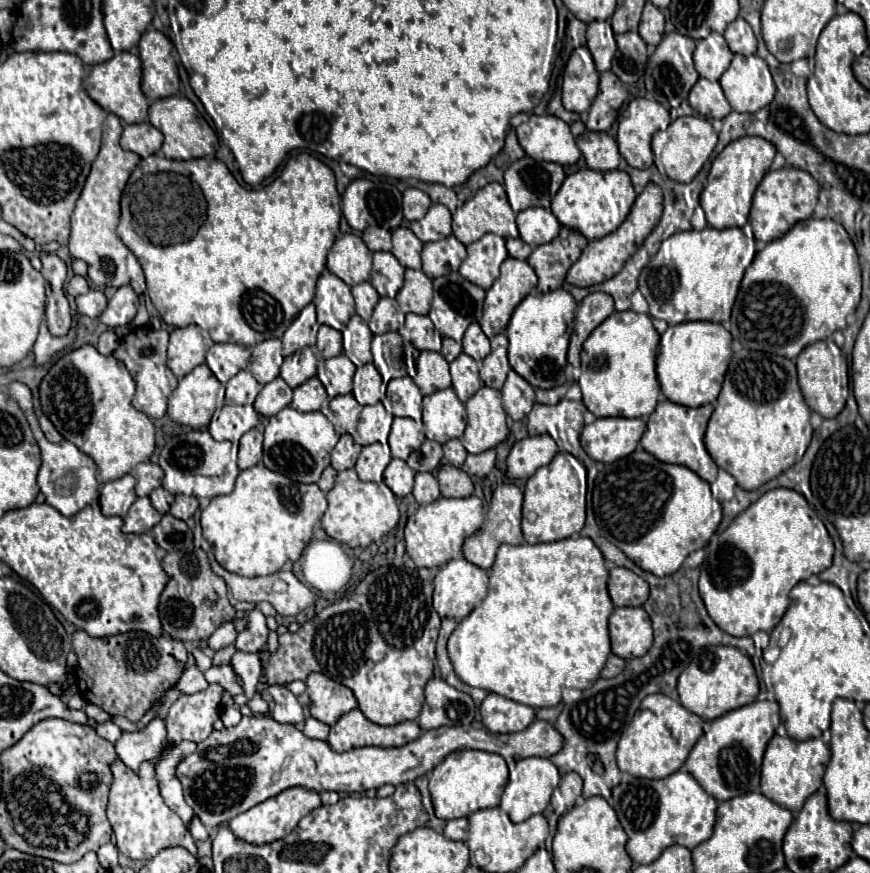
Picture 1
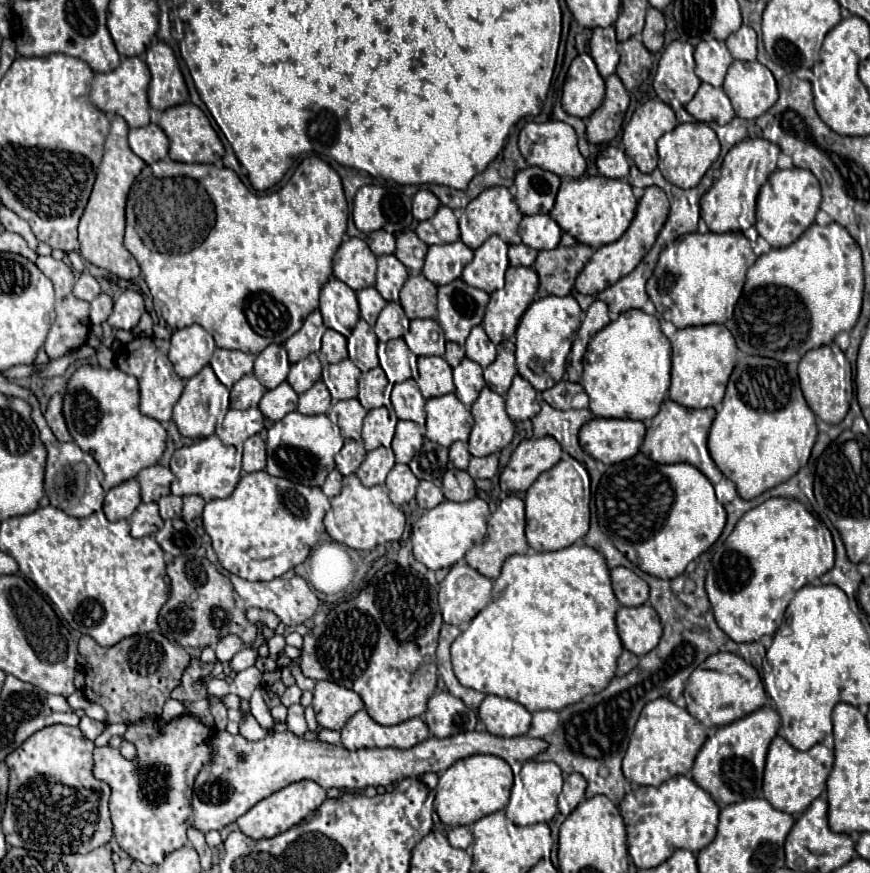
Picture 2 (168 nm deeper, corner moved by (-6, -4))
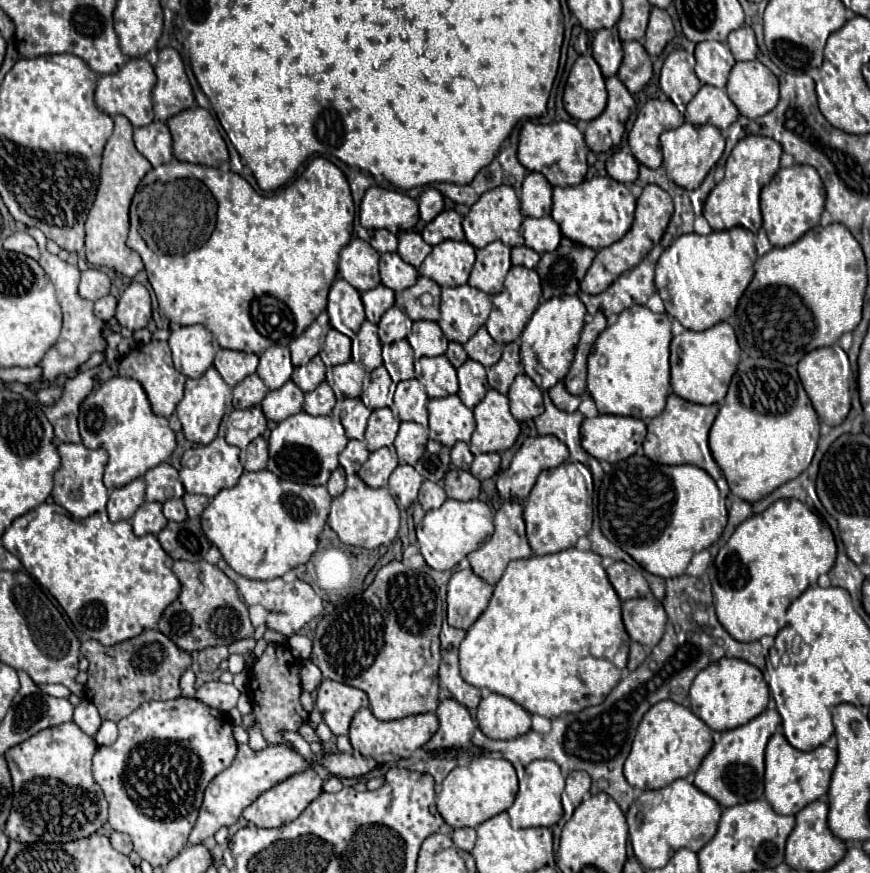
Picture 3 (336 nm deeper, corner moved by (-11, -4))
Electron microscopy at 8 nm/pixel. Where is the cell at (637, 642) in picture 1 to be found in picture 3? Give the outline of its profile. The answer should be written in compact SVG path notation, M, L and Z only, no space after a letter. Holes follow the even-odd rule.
M646 597L624 601L622 619L630 639L644 647L654 647L662 639L668 623L662 603Z

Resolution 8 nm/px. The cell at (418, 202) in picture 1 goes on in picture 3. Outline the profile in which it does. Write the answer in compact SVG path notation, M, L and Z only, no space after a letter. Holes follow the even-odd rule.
M426 189L422 195L420 195L420 199L418 199L418 203L420 203L420 217L422 217L422 221L432 221L442 209L444 209L444 197L442 197L442 193L438 191L438 189Z

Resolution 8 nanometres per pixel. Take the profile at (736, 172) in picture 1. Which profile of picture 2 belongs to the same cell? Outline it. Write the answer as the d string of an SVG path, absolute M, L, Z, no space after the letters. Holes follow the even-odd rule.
M745 139L739 141L723 159L721 177L713 183L713 187L701 197L701 219L707 223L713 233L727 231L747 231L755 225L755 199L761 185L769 179L769 175L777 169L779 147L767 139Z

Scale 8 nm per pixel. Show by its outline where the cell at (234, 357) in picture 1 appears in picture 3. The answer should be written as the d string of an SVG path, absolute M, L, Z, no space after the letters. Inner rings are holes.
M220 349L216 353L214 367L222 375L222 379L234 387L240 383L244 377L252 375L258 367L258 357L254 353L242 353L242 351L232 351L232 349Z

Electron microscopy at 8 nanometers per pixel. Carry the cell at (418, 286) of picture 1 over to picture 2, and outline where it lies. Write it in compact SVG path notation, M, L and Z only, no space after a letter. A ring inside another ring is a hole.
M411 275L401 289L401 307L409 319L437 317L437 287L423 275Z

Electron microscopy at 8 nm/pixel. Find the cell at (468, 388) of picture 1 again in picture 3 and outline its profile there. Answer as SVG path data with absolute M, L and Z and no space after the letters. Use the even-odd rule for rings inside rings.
M468 359L460 369L458 369L458 383L460 391L458 397L462 403L470 409L474 409L486 395L488 391L488 381L486 381L486 369L478 361Z

